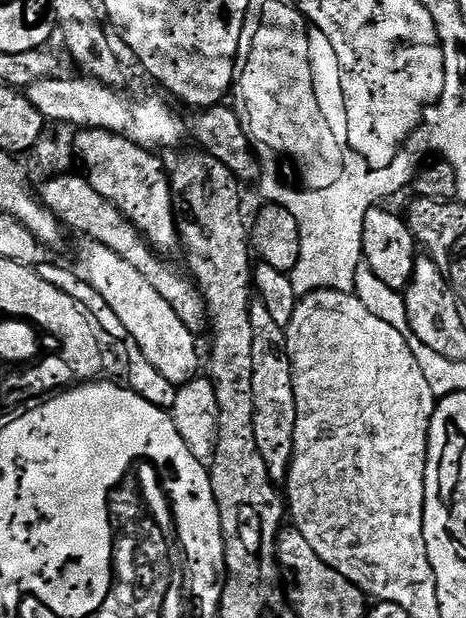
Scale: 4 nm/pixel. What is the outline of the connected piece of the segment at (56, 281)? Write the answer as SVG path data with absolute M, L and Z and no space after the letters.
M42 265L38 266L37 271L41 275L41 279L45 279L45 283L49 283L52 287L57 287L57 291L65 291L65 295L77 299L77 303L81 303L91 312L91 318L95 320L95 324L106 336L108 333L109 336L116 337L117 340L127 344L127 378L125 381L129 388L137 395L141 395L141 399L145 399L145 403L153 403L153 407L170 411L173 403L177 403L177 386L169 383L169 379L165 379L165 375L161 375L161 371L157 371L157 367L153 367L153 363L149 363L149 359L145 359L145 355L141 355L141 347L137 347L137 343L131 340L129 331L125 331L125 327L121 327L121 319L117 319L113 307L109 307L109 303L105 303L105 299L101 299L99 292L74 268L71 270L66 269L63 265Z

